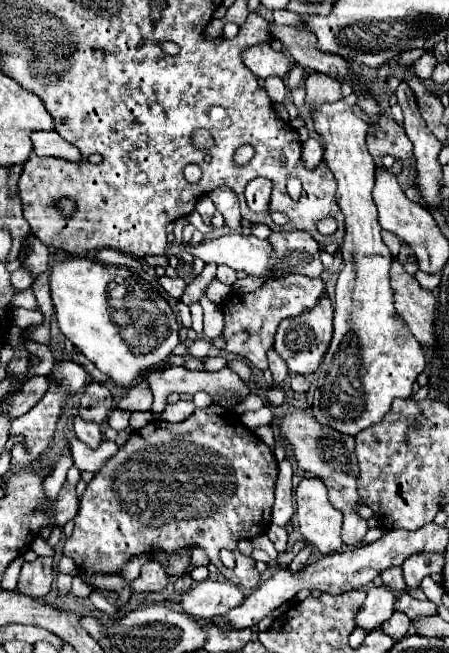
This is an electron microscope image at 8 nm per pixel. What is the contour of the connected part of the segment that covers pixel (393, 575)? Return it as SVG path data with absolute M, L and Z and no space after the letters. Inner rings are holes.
M387 568L387 572L381 572L381 580L383 580L383 584L385 584L389 590L393 590L393 592L407 590L405 584L403 584L401 568Z

